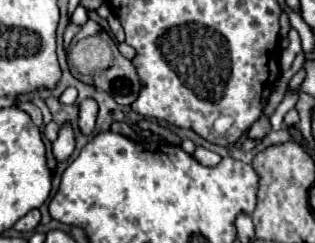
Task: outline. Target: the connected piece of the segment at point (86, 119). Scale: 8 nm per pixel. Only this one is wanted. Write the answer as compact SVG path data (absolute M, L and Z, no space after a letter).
M86 98L78 102L78 128L82 134L90 136L94 132L96 116L98 116L98 102L94 98Z

